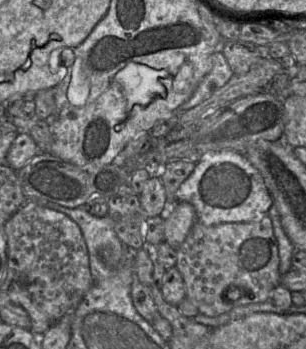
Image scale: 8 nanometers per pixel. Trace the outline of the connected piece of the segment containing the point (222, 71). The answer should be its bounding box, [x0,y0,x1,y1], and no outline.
[179,50,233,113]

